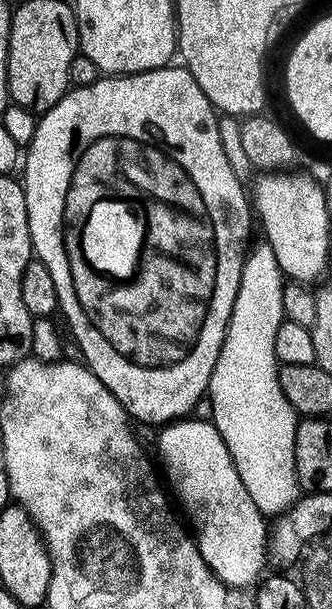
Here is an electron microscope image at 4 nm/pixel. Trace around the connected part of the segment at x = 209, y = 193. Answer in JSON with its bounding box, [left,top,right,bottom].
[23,65,255,425]

